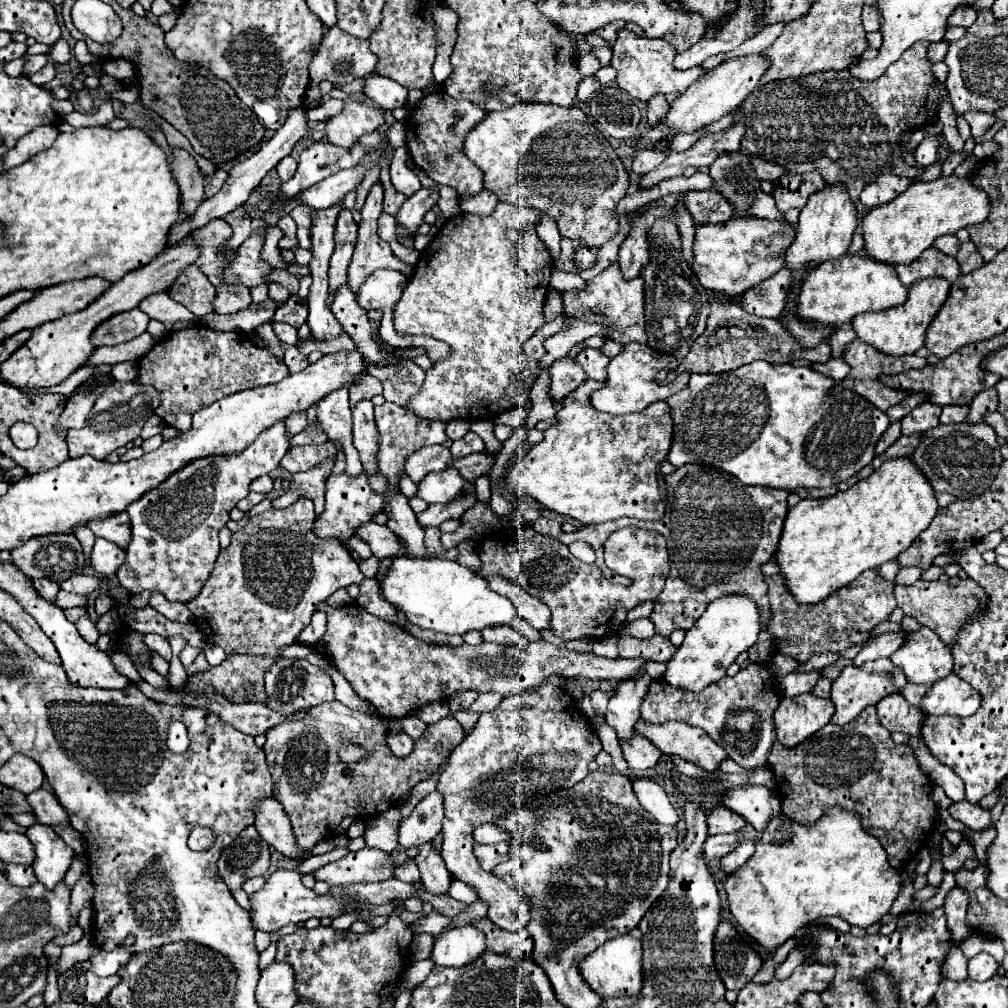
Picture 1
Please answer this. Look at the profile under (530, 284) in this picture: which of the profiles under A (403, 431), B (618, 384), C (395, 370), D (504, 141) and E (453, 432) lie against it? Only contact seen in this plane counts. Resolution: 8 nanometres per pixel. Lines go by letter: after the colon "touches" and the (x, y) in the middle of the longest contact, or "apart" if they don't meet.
A: touches (422, 418)
B: apart
C: touches (419, 390)
D: touches (521, 206)
E: touches (458, 418)

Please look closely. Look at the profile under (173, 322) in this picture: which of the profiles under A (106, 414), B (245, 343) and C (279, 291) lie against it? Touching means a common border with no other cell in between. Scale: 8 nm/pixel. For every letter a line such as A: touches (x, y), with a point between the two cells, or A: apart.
A: apart
B: touches (184, 328)
C: apart

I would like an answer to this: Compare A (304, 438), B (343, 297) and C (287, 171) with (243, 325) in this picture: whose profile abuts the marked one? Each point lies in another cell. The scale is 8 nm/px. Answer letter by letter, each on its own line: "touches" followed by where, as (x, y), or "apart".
A: apart
B: apart
C: apart

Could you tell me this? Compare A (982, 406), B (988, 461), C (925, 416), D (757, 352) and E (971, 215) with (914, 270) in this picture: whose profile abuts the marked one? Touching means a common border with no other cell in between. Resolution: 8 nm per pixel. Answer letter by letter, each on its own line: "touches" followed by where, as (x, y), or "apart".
A: apart
B: apart
C: apart
D: apart
E: touches (914, 259)

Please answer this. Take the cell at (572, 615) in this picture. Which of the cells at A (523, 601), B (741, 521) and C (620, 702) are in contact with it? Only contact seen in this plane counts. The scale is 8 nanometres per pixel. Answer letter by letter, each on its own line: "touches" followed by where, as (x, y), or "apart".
A: touches (526, 592)
B: touches (626, 576)
C: apart

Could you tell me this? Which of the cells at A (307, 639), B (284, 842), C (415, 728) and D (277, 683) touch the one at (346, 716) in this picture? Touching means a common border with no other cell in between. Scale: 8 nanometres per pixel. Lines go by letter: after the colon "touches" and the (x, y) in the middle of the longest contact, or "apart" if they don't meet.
A: apart
B: touches (290, 824)
C: touches (422, 733)
D: touches (319, 704)

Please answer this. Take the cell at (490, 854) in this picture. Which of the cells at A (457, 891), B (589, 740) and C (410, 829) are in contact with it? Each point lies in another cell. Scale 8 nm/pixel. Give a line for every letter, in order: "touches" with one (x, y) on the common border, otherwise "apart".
A: apart
B: touches (477, 860)
C: apart

